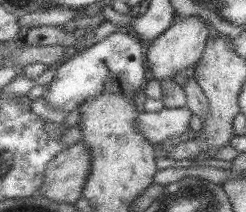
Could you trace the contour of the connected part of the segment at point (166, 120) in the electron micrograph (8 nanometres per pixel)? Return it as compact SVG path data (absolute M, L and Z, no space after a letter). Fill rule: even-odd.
M166 107L154 113L145 111L137 115L137 126L151 144L166 143L171 137L185 138L190 115L191 111L186 107Z

